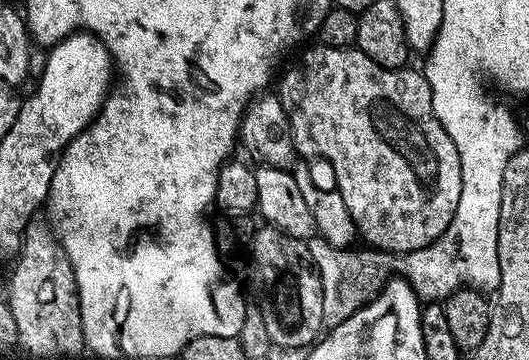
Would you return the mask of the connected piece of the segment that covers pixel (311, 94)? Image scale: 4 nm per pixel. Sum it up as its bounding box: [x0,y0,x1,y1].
[279,44,461,251]

